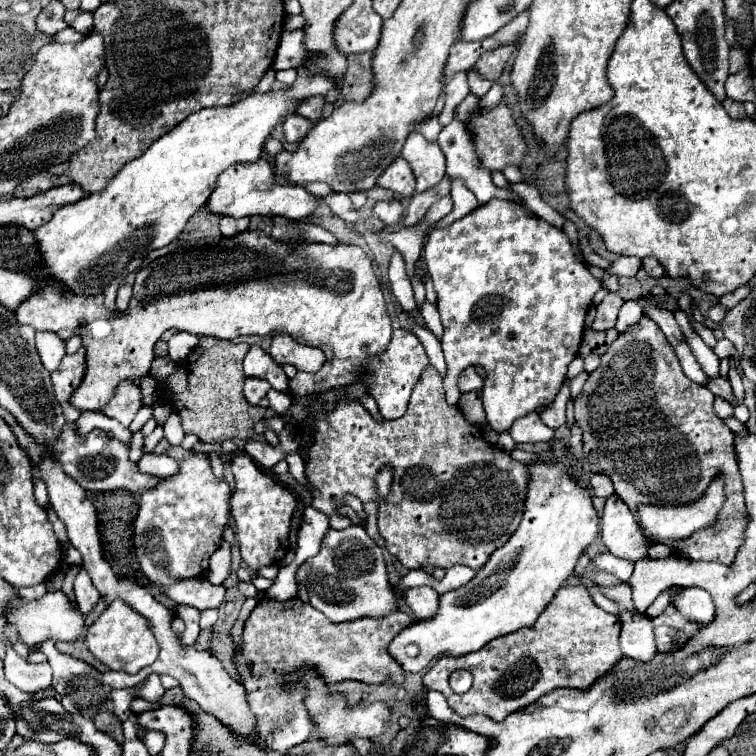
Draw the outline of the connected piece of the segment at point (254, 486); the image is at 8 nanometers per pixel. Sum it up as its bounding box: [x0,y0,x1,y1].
[232,454,298,572]

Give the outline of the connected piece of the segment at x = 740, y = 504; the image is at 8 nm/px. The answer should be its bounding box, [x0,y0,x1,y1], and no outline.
[654,480,748,564]

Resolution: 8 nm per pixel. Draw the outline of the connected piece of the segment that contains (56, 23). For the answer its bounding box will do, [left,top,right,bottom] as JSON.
[36,2,64,34]

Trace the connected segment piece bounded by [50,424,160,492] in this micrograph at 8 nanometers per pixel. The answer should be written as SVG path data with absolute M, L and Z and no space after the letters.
M66 424L60 432L60 438L56 438L56 442L52 444L50 450L54 456L58 452L58 458L60 458L64 472L72 480L76 480L84 490L92 490L92 492L102 492L102 490L138 492L138 490L154 488L160 482L158 478L154 478L150 474L138 472L138 466L128 460L128 446L124 446L116 438L108 438L104 432L98 432L98 430L92 430L86 436L78 436L76 426Z

